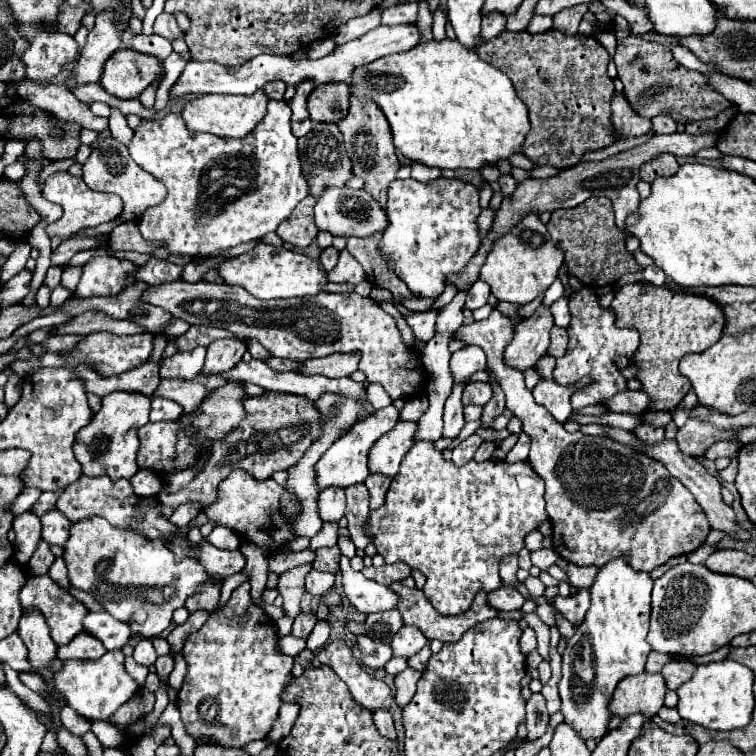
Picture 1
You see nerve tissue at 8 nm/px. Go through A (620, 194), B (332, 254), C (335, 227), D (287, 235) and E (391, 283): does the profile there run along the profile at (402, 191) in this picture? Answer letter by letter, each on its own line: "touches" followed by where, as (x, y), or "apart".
A: touches (465, 265)
B: apart
C: touches (388, 219)
D: apart
E: touches (393, 270)

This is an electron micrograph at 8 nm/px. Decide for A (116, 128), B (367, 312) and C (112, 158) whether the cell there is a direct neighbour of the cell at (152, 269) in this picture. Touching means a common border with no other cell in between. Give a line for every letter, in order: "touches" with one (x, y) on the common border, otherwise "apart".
A: apart
B: touches (164, 282)
C: apart

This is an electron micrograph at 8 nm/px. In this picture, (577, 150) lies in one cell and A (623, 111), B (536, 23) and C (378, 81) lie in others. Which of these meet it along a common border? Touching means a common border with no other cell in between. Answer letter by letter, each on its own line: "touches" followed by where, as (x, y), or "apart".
A: touches (611, 119)
B: touches (538, 33)
C: touches (513, 88)

